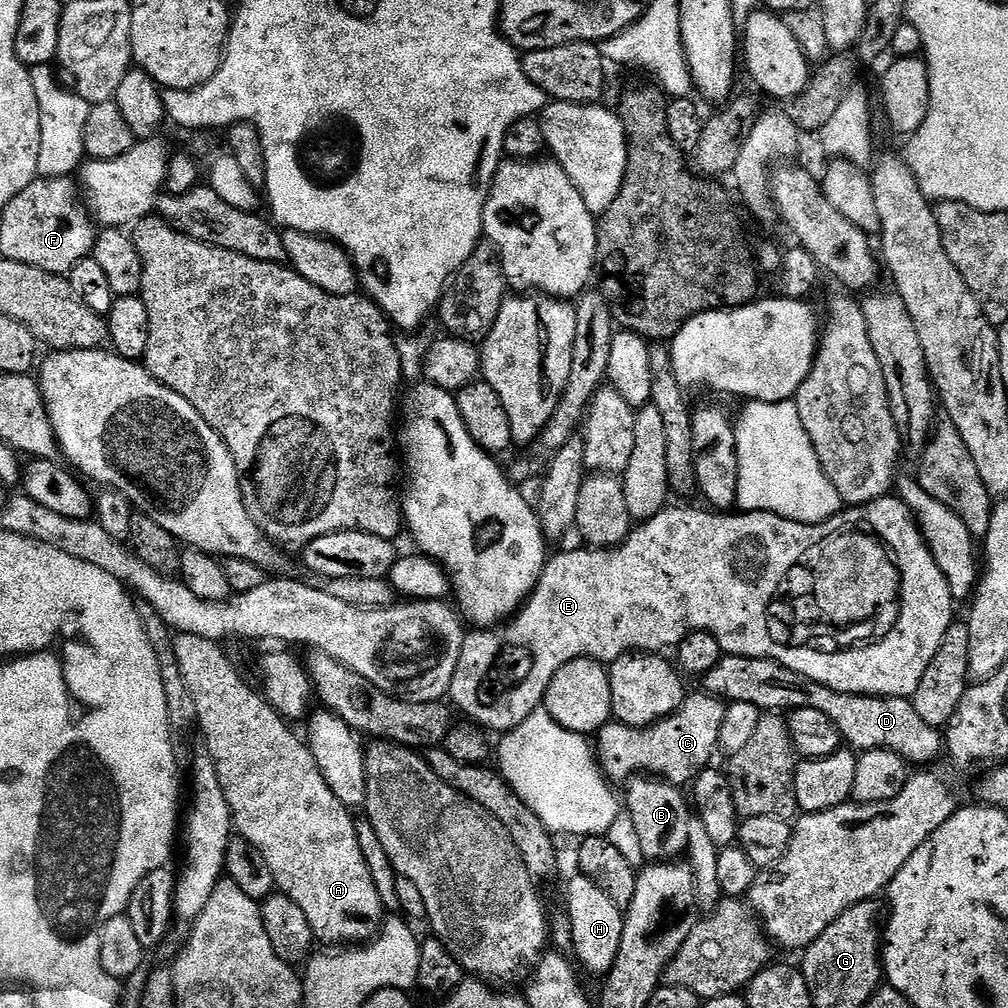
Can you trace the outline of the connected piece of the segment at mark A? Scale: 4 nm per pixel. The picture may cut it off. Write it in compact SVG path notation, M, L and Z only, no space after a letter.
M179 633L173 642L174 652L178 658L178 666L181 667L182 675L186 678L186 684L190 692L194 696L194 703L197 706L198 732L204 735L204 744L207 755L211 756L212 761L216 763L218 770L218 778L224 787L224 793L228 796L228 805L232 808L234 817L234 828L244 840L256 847L266 858L266 862L270 864L270 870L273 871L275 887L279 889L285 896L289 896L294 902L298 902L298 906L302 906L302 914L306 914L306 918L310 922L315 939L333 940L338 946L359 946L365 942L371 941L373 937L381 931L382 921L385 919L386 905L384 899L378 894L378 886L374 882L374 878L368 869L366 858L362 854L362 846L360 845L360 832L356 824L352 821L353 813L350 809L339 801L334 794L334 790L327 785L323 778L322 770L318 768L318 762L315 761L314 755L308 748L307 743L303 739L300 740L291 732L289 725L283 716L277 714L275 710L268 705L268 701L264 699L259 691L256 692L236 673L234 665L228 661L228 656L223 652L221 645L215 640L207 640L206 638L198 638L194 634Z

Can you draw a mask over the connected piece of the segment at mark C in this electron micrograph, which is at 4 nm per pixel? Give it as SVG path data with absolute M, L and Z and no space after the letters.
M703 690L685 695L684 706L664 719L644 728L610 722L594 736L594 751L600 769L609 781L631 781L641 774L666 780L677 786L691 785L713 763L712 755L720 748L719 731L726 718L725 701Z

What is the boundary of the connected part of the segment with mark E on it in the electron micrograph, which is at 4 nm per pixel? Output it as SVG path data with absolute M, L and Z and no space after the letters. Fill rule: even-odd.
M889 494L869 504L845 507L838 515L823 520L821 524L794 522L769 512L737 511L729 514L727 511L707 511L669 506L654 514L654 518L637 523L627 538L616 547L581 546L582 548L576 548L573 552L549 555L536 588L521 604L520 611L515 616L495 628L472 630L465 635L462 654L458 658L458 670L454 670L454 678L448 691L451 703L456 708L460 707L468 715L465 717L469 721L485 730L493 728L496 734L503 734L526 722L532 711L543 705L544 695L554 674L558 674L558 670L562 670L566 662L585 658L611 662L637 650L645 654L656 654L664 650L660 648L667 644L678 646L691 632L709 632L720 643L721 653L773 660L839 692L852 692L856 696L905 698L911 698L915 694L918 682L922 682L922 674L926 674L926 666L930 666L934 654L938 654L938 646L942 646L946 630L954 623L954 599L942 570L934 560L934 554L920 532L920 526L898 495ZM858 518L876 520L876 526L884 528L884 534L898 532L896 548L900 558L906 560L908 578L932 576L932 582L936 580L936 590L910 592L910 588L906 588L908 598L904 598L904 604L936 604L930 606L932 622L926 628L916 628L916 622L890 622L890 618L886 618L884 646L880 634L880 648L858 650L858 656L862 656L858 658L858 662L850 662L850 656L814 656L814 652L806 654L804 650L784 650L782 646L776 646L768 636L764 610L778 582L794 564L794 560L788 560L788 546L794 540L800 540L800 536L804 536L806 540L814 540L816 536L816 540L820 540L822 536L836 530L836 526L842 526L844 532L848 526L852 526L852 520Z

